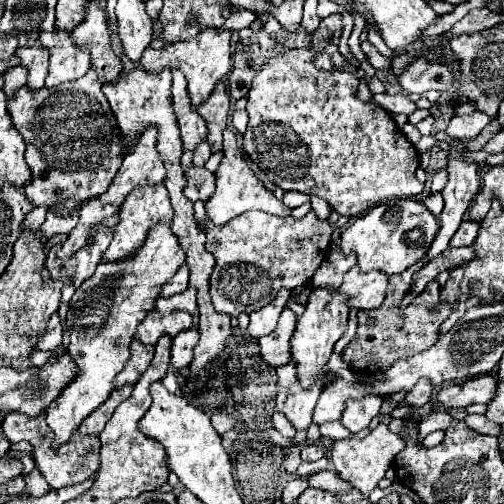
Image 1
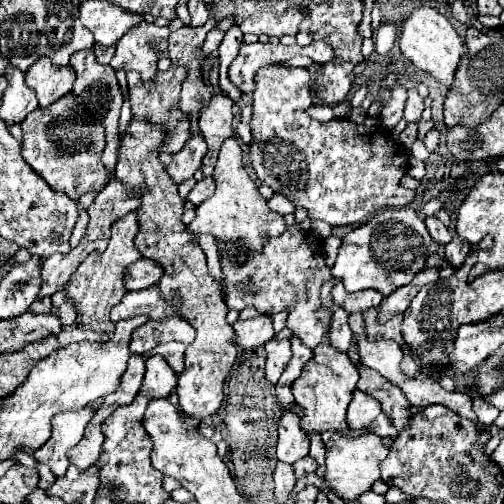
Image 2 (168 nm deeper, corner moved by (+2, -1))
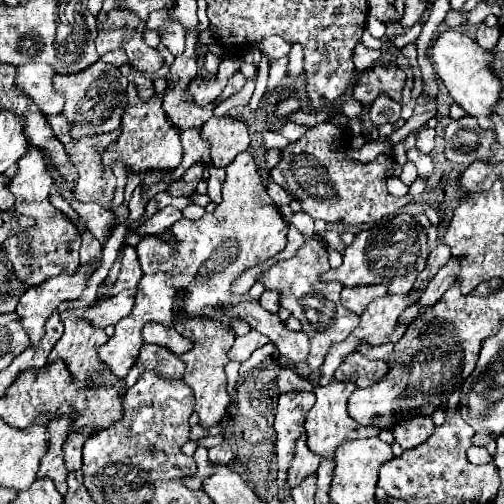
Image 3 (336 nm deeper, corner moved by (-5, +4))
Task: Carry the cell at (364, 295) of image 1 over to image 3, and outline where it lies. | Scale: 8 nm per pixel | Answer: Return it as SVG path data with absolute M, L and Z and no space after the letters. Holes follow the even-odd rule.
M355 286L355 288L343 288L341 302L347 310L355 314L363 314L363 310L375 300L387 294L387 286Z

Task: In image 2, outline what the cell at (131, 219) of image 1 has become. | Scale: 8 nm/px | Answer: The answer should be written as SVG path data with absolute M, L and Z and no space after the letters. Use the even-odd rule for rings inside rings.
M128 213L124 215L120 221L116 221L112 225L112 237L108 243L108 249L100 255L88 255L88 259L84 259L84 263L78 267L76 275L72 275L72 279L68 281L66 287L66 297L74 303L74 309L78 313L78 325L82 325L84 329L92 329L99 333L104 333L102 330L107 323L112 323L110 320L110 309L122 299L122 295L126 293L124 289L124 269L130 263L140 261L140 251L134 245L134 237L138 233L138 217L136 213Z

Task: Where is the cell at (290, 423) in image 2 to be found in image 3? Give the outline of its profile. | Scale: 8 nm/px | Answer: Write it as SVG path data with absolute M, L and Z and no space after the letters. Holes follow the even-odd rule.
M301 434L295 440L295 452L293 452L293 460L289 464L289 478L287 478L289 486L297 486L303 480L303 476L315 472L319 466L319 456L309 450L305 440L307 440L305 434Z

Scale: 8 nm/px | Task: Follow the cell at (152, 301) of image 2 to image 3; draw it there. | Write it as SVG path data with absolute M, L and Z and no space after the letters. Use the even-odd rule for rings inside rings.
M123 290L115 296L103 300L95 308L89 308L87 320L101 328L107 328L109 324L117 324L121 318L131 314L131 310L135 306L135 292L137 290Z

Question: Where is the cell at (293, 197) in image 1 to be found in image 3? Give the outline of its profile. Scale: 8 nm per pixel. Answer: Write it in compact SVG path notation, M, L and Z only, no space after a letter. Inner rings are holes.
M269 182L267 184L267 192L269 192L269 196L273 198L273 202L277 204L277 208L283 208L283 206L287 206L287 204L291 204L291 196L281 188L281 186L277 186L275 182Z

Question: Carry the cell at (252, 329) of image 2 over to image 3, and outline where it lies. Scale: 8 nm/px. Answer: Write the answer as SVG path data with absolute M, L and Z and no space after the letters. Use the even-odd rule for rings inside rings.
M251 330L249 334L235 338L235 344L229 350L229 358L237 360L237 362L245 362L251 356L251 352L255 352L261 346L265 346L267 342L269 342L267 336L259 334L257 330Z

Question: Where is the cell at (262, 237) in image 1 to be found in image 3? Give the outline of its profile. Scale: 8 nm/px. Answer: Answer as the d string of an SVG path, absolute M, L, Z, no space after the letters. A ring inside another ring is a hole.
M298 212L293 214L290 223L295 225L306 237L305 244L297 250L297 254L293 258L273 264L257 280L267 290L277 290L279 304L283 308L287 308L303 324L303 332L311 340L311 350L307 362L312 371L317 372L319 371L317 368L324 362L328 347L337 342L343 342L347 338L347 334L351 334L351 330L355 330L355 326L359 324L359 314L349 312L341 304L339 292L343 286L339 282L321 282L321 274L329 270L329 260L327 260L327 248L323 246L323 242L312 238L314 219L305 212ZM307 312L311 312L311 314L307 314Z

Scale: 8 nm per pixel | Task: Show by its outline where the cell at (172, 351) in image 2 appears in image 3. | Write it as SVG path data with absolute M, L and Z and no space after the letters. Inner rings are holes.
M143 344L137 356L137 362L125 376L127 388L131 388L139 380L139 376L147 370L155 370L163 378L181 378L185 372L185 362L175 352L171 352L167 346Z

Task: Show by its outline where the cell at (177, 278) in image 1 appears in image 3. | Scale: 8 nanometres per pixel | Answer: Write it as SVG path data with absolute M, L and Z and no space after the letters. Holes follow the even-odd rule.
M125 246L123 258L121 258L121 272L119 272L119 278L115 282L115 290L111 290L111 294L117 294L125 288L135 288L141 278L143 278L143 270L139 266L137 252L133 246Z

